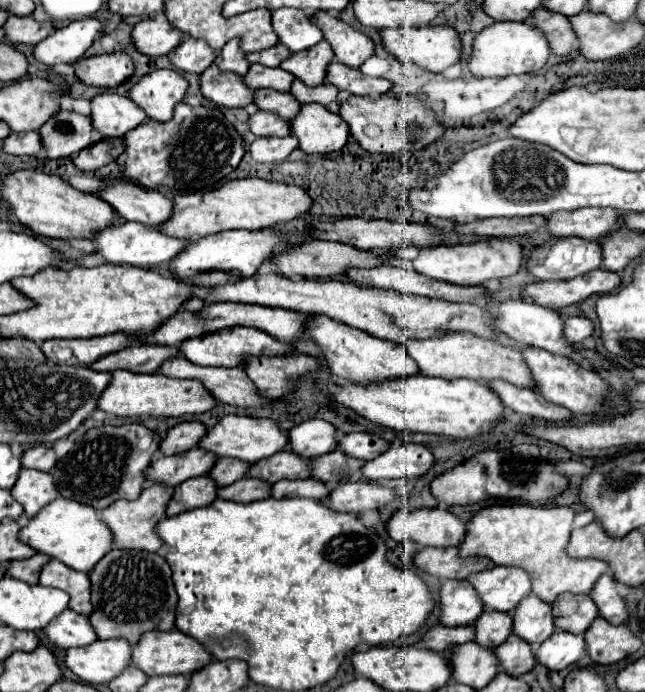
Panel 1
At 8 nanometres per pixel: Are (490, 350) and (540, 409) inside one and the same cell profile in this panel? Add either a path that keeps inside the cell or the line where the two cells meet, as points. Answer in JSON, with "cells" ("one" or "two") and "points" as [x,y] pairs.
{"cells":"two","points":[[484,381],[501,379],[504,381],[509,381],[510,383],[517,385],[518,387],[533,388]]}

